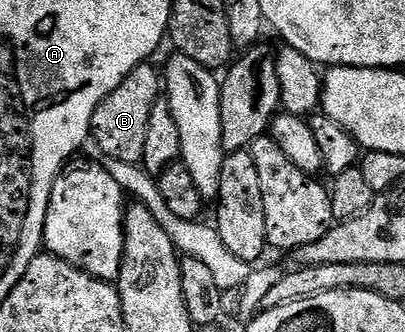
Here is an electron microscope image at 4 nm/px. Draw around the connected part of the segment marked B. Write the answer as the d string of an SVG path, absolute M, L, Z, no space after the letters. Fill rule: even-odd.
M146 64L135 68L135 72L131 72L127 80L123 80L123 84L119 84L119 88L115 88L115 92L111 92L103 104L99 104L93 117L92 141L97 141L98 148L107 157L114 158L114 163L138 165L143 156L143 144L147 140L147 120L151 120L151 108L155 108L162 94L163 74L158 67L156 70L153 64Z

